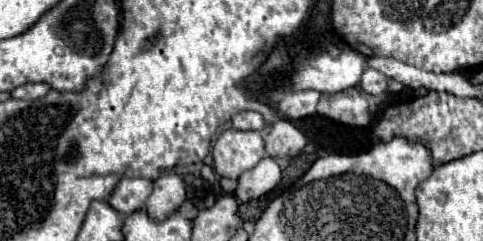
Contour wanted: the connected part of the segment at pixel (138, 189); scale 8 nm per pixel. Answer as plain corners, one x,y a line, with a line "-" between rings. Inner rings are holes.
122,177
122,181
118,181
116,189
112,191
108,203
120,215
130,215
144,207
144,201
150,195
150,189
152,189
152,181
148,181
148,179

